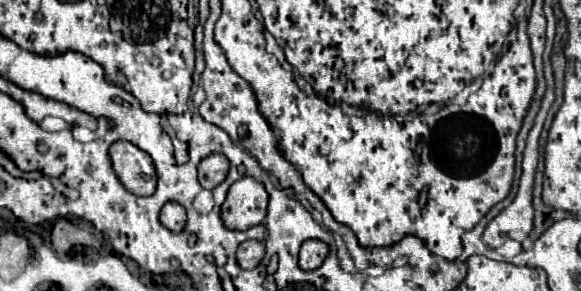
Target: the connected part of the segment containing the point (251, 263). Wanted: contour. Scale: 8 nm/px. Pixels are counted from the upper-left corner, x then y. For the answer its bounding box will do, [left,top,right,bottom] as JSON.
[236,240,264,270]

